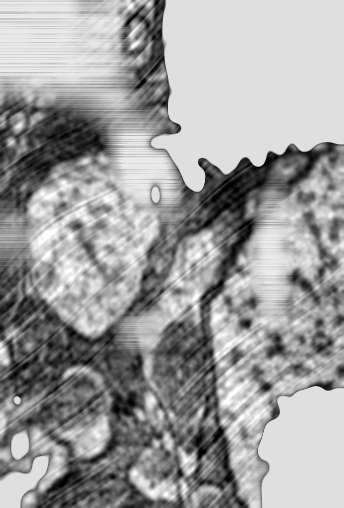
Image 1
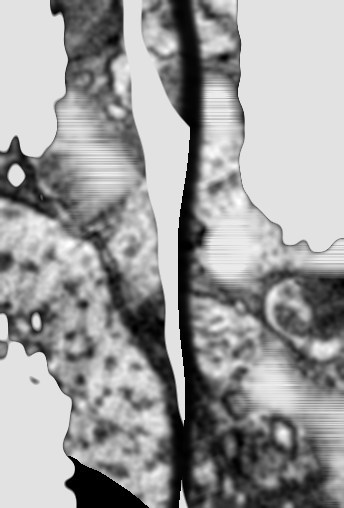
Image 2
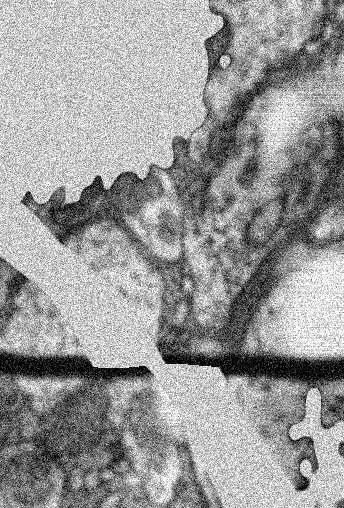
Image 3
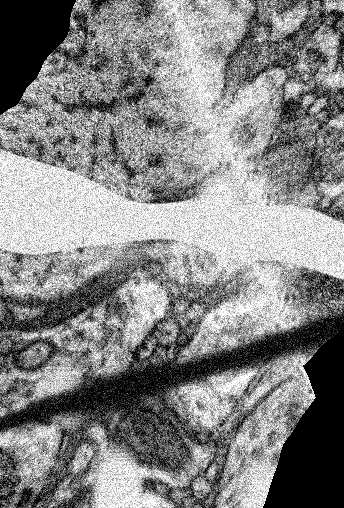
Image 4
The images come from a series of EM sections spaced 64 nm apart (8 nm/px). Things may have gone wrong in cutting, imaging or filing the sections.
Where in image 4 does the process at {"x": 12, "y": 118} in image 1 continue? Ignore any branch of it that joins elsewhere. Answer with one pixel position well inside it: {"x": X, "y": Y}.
{"x": 200, "y": 487}

